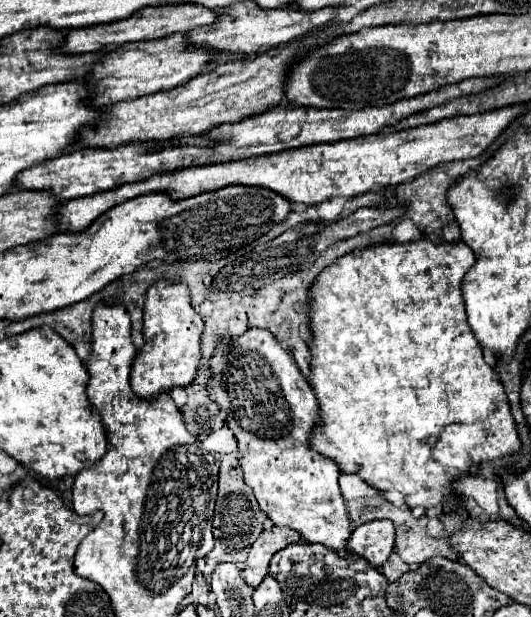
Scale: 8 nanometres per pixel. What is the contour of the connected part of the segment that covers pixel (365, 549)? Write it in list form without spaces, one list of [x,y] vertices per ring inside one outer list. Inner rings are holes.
[[[368,521],[360,527],[356,527],[350,535],[348,549],[366,561],[370,565],[380,567],[388,561],[392,549],[394,549],[394,525],[392,521]]]

